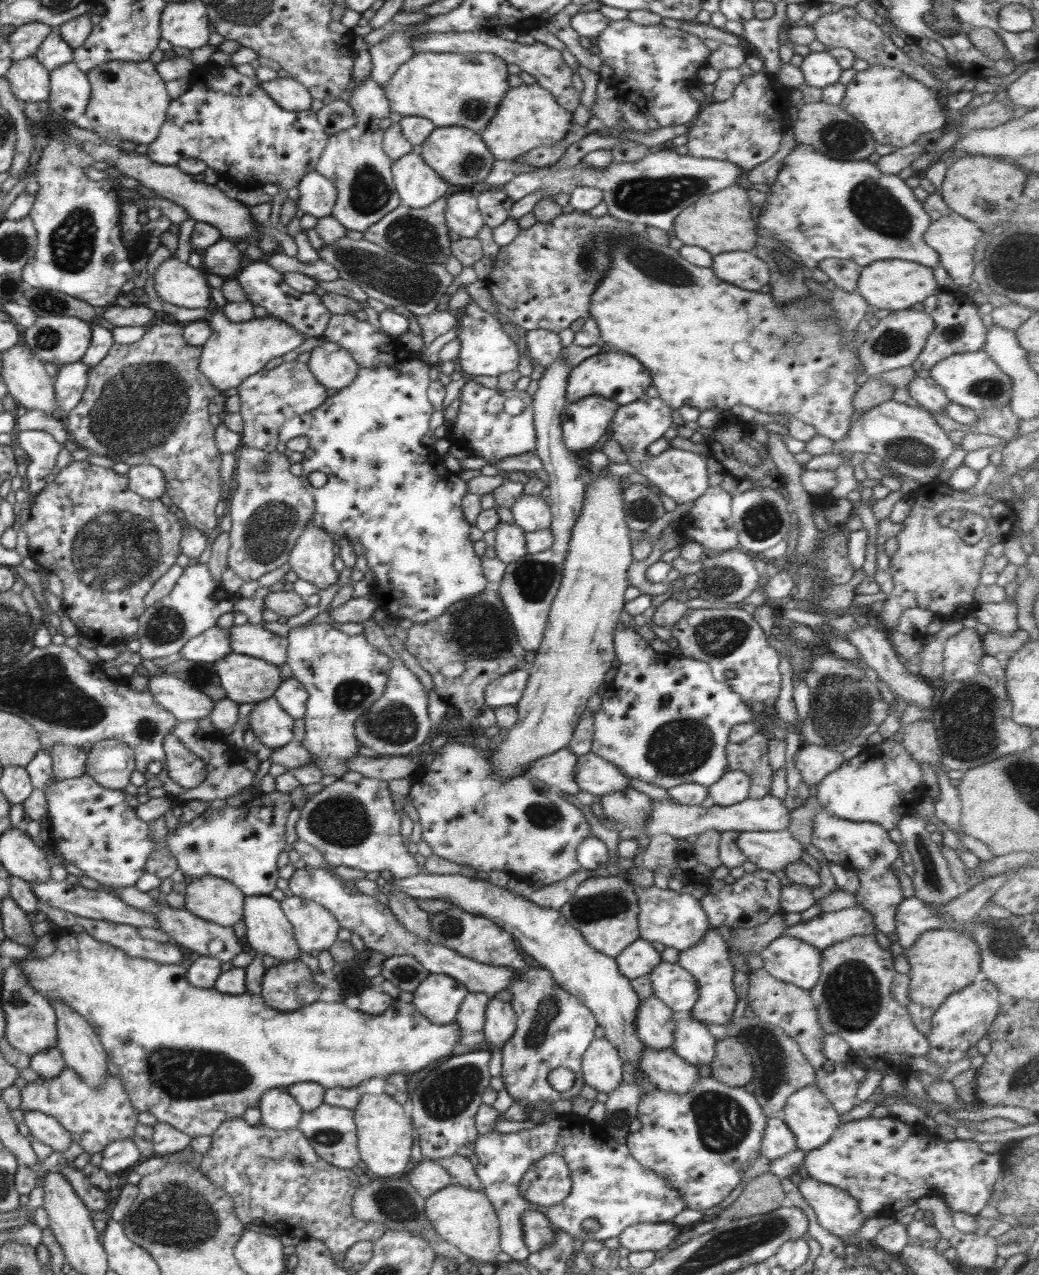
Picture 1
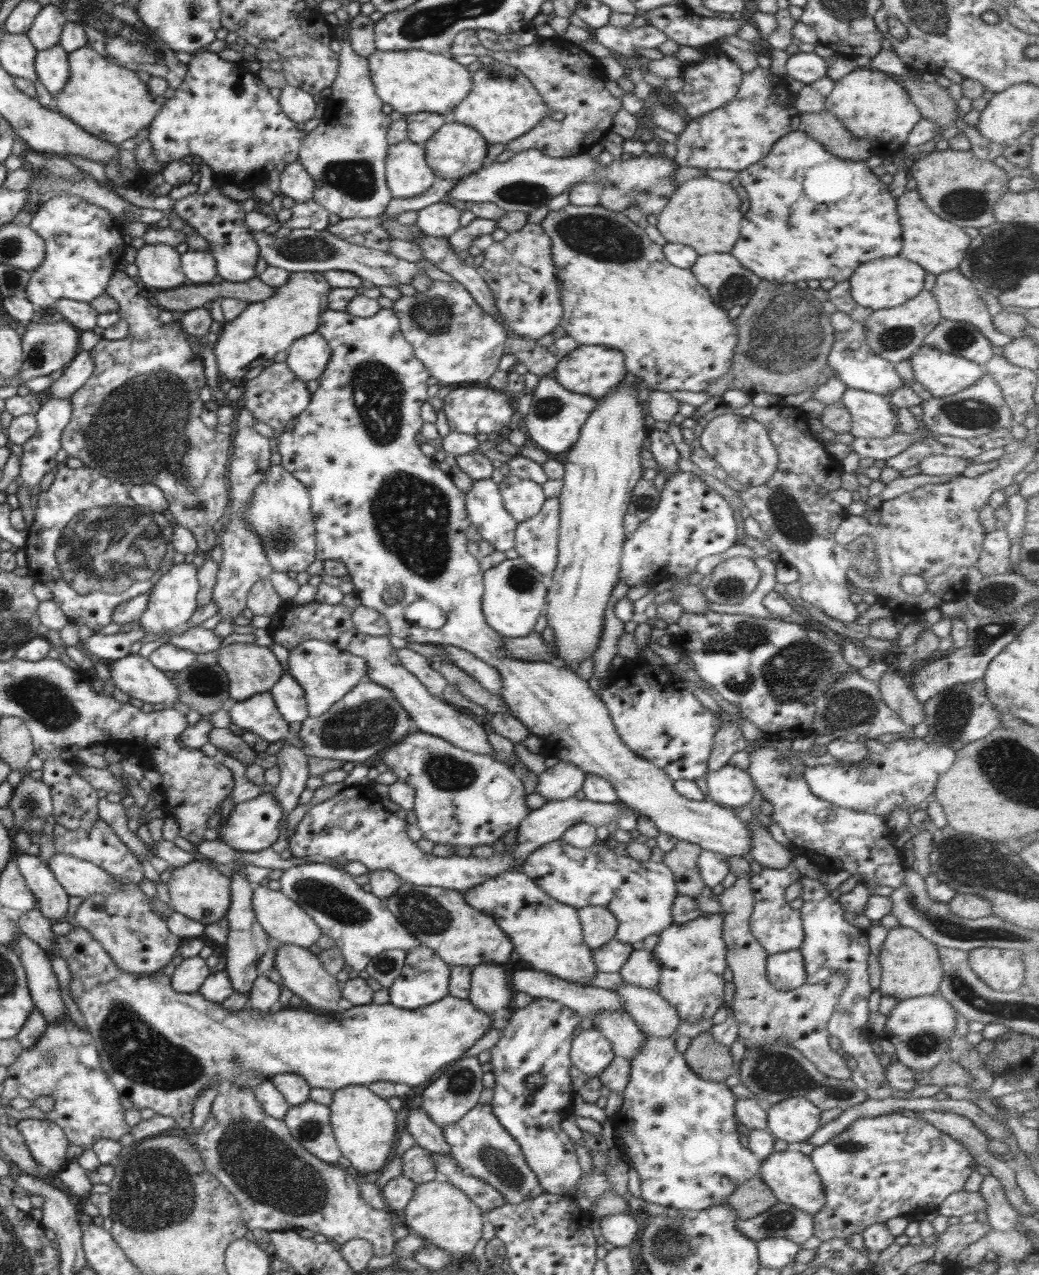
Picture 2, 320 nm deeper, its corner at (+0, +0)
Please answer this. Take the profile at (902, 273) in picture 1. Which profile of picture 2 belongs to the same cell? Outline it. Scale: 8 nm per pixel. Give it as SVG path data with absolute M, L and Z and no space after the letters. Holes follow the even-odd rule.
M901 256L884 257L870 260L856 268L856 272L849 278L850 292L854 302L864 308L876 311L885 308L894 308L913 299L924 289L926 270L920 265L904 259Z

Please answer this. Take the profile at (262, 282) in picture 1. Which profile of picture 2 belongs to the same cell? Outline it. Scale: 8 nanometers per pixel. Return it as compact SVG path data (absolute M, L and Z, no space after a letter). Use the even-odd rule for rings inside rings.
M213 187L207 194L190 194L176 200L173 211L209 242L209 252L216 261L218 278L230 282L246 282L256 277L259 246L244 222L245 210L241 203L222 195Z

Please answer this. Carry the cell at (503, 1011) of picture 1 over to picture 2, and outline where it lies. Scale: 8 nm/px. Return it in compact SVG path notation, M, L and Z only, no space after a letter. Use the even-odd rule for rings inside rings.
M480 963L471 969L469 1001L486 1014L500 1015L507 1009L515 991L508 982L505 965Z

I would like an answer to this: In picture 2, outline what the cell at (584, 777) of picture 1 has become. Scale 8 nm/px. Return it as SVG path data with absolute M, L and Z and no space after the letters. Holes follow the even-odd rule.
M560 761L537 774L535 792L541 794L548 802L574 797L585 783L585 774L586 772L582 772L577 766Z

